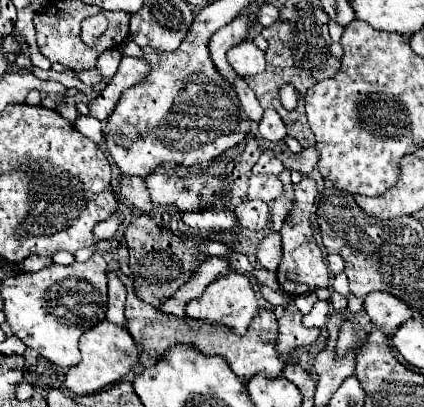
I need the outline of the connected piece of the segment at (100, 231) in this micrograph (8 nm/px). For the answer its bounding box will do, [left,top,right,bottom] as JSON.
[93,215,123,241]

